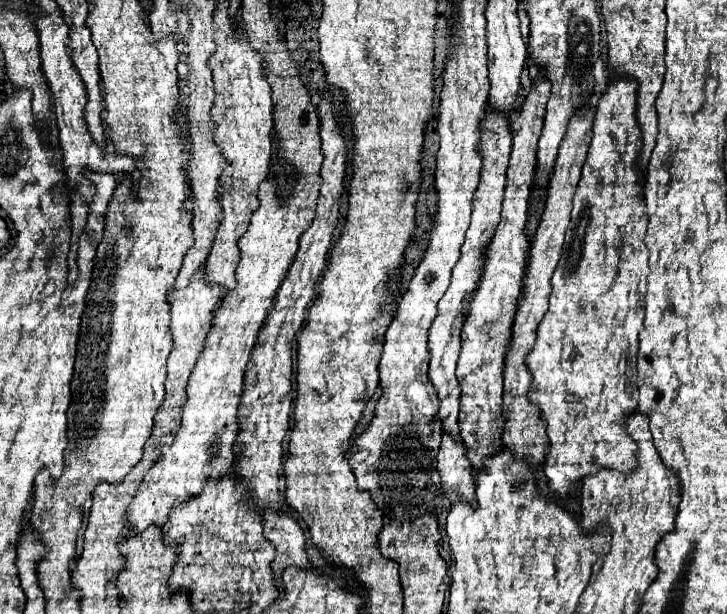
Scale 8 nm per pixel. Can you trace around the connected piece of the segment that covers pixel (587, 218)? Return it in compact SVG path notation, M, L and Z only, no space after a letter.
M629 76L613 78L609 82L605 94L599 98L599 104L597 104L597 114L595 114L595 124L593 124L593 140L591 140L589 154L587 154L585 166L583 166L583 176L581 176L577 192L573 196L573 212L571 212L571 222L567 226L563 254L561 254L561 260L559 260L559 264L557 264L557 268L553 272L553 278L551 278L553 290L551 290L551 296L549 296L549 310L547 310L547 314L543 316L543 320L541 320L541 324L537 328L537 342L535 342L533 350L527 354L527 362L525 362L527 370L533 376L527 398L529 398L531 404L537 404L537 408L541 412L541 420L547 424L547 436L549 436L549 442L551 442L549 454L545 458L547 486L549 486L549 492L555 494L559 500L575 498L575 494L577 494L575 484L581 482L587 476L597 474L601 468L613 468L613 470L619 470L619 472L625 472L625 474L633 472L633 468L637 468L637 456L635 456L637 444L627 434L625 422L633 412L637 412L637 386L635 386L637 368L635 368L635 364L637 364L639 332L643 330L645 292L647 292L647 274L649 274L649 266L647 266L649 250L647 250L647 246L643 242L645 230L647 230L647 224L649 224L649 214L647 214L645 200L643 200L645 176L643 176L643 172L639 170L639 164L637 164L639 154L641 154L641 146L643 146L643 136L641 136L641 130L639 130L639 124L637 124L635 110L637 110L637 82L633 78L629 78Z

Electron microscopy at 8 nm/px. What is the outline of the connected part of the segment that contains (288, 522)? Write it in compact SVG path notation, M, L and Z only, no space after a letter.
M267 510L265 522L263 522L263 532L265 532L265 538L277 550L271 570L273 570L273 578L279 588L283 588L281 586L283 568L289 568L289 566L311 568L311 562L307 560L307 552L305 552L303 530L293 516L281 514L281 512L273 514L271 510Z

